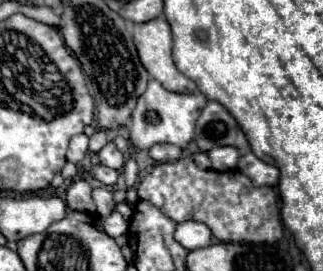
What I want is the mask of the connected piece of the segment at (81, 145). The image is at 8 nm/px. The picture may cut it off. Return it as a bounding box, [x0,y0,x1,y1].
[67,134,89,164]

